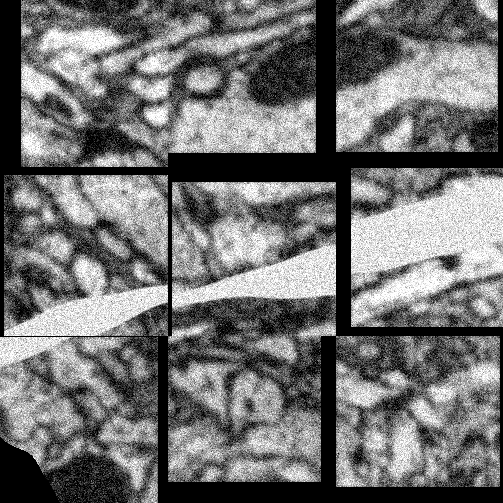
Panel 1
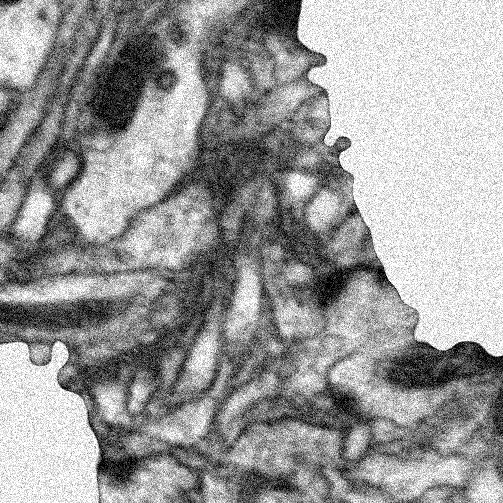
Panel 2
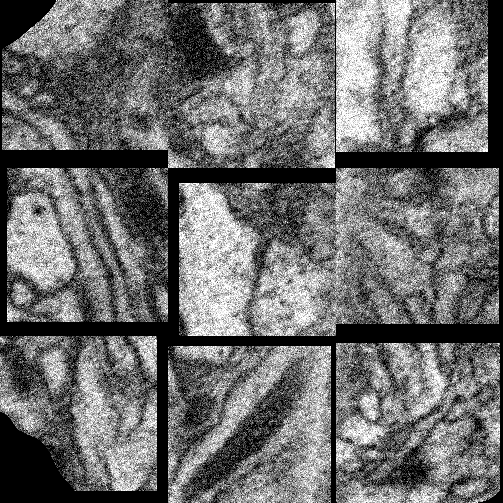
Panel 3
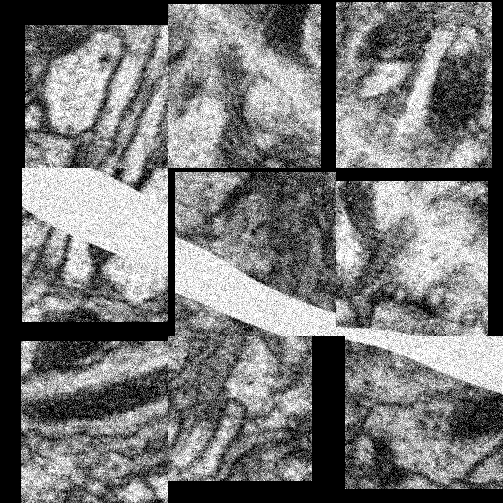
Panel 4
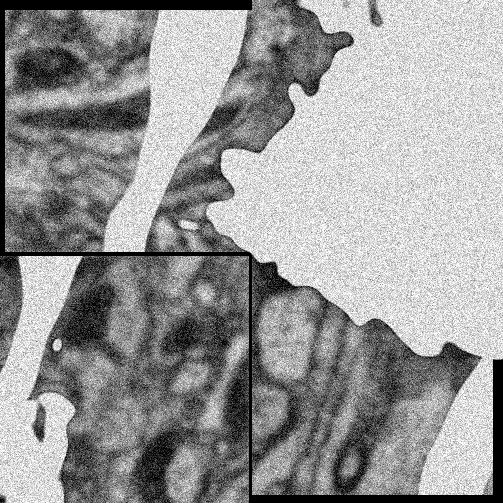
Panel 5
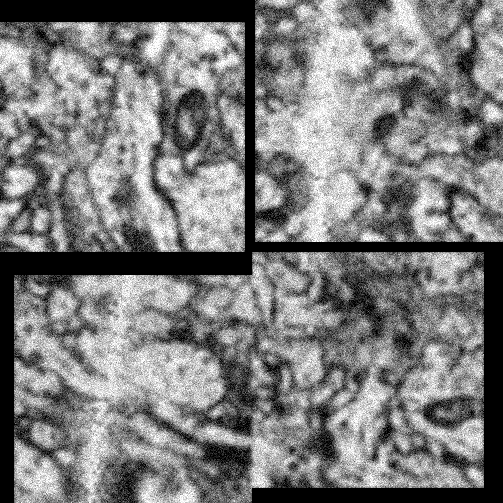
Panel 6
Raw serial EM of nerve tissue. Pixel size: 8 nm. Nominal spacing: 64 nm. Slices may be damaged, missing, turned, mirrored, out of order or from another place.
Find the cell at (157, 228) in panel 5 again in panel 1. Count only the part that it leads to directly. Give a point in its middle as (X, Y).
(60, 247)

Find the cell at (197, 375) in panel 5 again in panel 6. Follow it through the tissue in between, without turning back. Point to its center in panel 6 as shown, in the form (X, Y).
(347, 197)

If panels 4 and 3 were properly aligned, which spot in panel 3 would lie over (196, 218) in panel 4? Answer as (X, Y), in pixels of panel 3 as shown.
(245, 292)

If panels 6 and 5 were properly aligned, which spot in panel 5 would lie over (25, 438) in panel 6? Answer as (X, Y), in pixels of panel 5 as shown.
(357, 479)

